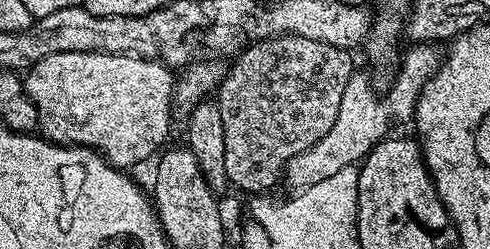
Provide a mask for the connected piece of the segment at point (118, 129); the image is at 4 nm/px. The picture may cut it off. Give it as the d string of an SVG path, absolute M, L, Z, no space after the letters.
M59 52L55 56L47 56L47 60L39 60L39 64L32 66L24 75L23 81L25 91L31 96L37 109L40 133L50 142L58 142L61 146L85 146L88 150L95 150L102 154L111 165L118 168L130 168L129 166L137 166L140 162L147 161L149 157L152 159L166 145L165 137L169 134L169 125L173 122L173 110L175 111L175 74L163 62L152 62L150 58L133 58L130 54Z

